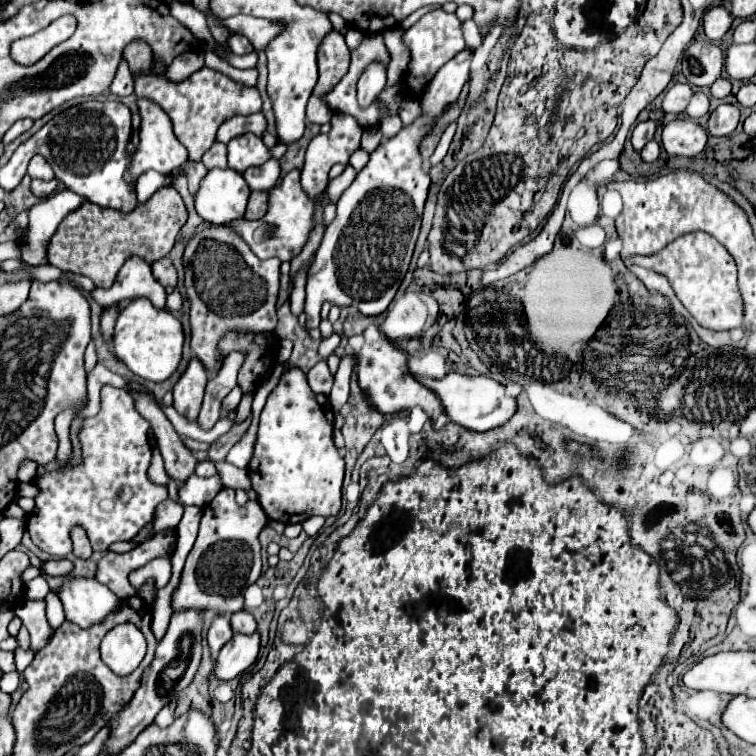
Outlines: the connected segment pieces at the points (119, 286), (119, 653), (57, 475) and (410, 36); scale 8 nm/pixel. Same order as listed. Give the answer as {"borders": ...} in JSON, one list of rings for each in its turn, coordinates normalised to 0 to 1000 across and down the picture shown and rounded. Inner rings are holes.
{"borders":[[[[169,343],[156,361],[153,374],[146,382],[124,382],[122,393],[135,406],[156,403],[164,396],[193,393],[201,398],[206,409],[217,409],[220,403],[220,385],[214,377],[206,374],[201,366],[198,351],[188,348],[188,343]]],[[[172,824],[153,827],[138,840],[132,864],[135,874],[140,874],[153,893],[172,893],[193,866],[193,845],[183,829]]],[[[148,509],[135,512],[132,544],[124,552],[108,554],[108,567],[103,573],[108,591],[108,610],[103,615],[87,615],[74,623],[61,623],[56,631],[45,634],[45,642],[50,644],[53,652],[45,657],[48,668],[42,679],[37,679],[34,684],[34,702],[40,705],[40,713],[50,726],[61,729],[69,737],[87,737],[90,729],[95,726],[90,700],[98,697],[98,692],[103,692],[114,700],[122,726],[140,729],[146,718],[177,713],[185,705],[185,700],[201,689],[206,668],[222,657],[222,649],[220,644],[204,644],[193,631],[193,620],[201,604],[201,591],[196,586],[196,567],[198,560],[180,544],[177,525],[169,517],[153,515]]],[[[577,12],[571,17],[563,17],[553,30],[548,30],[537,46],[534,46],[534,57],[545,70],[545,81],[540,89],[540,97],[534,102],[534,112],[542,115],[542,126],[558,126],[558,120],[563,118],[563,112],[569,110],[569,104],[577,99],[577,94],[595,81],[598,75],[603,75],[616,60],[614,60],[614,49],[611,49],[611,38],[608,38],[608,25],[598,17],[590,17],[585,12]]]]}

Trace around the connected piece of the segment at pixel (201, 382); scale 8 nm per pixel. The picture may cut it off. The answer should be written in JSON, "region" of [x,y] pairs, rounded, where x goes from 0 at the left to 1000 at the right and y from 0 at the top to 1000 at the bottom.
{"region":[[[254,472],[249,488],[230,509],[230,541],[249,557],[259,557],[262,552],[272,507],[275,507],[275,491],[259,472]]]}

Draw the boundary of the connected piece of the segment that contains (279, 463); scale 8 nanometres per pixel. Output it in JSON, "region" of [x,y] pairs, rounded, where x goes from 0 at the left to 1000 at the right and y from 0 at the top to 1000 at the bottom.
{"region":[[[377,485],[368,509],[360,515],[347,541],[336,602],[328,612],[333,649],[339,652],[341,665],[354,687],[381,694],[381,692],[399,692],[413,681],[426,681],[426,684],[447,681],[452,668],[450,647],[455,634],[455,604],[442,591],[439,567],[442,567],[442,544],[437,530],[429,522],[418,522],[410,517],[405,495],[399,489]]]}

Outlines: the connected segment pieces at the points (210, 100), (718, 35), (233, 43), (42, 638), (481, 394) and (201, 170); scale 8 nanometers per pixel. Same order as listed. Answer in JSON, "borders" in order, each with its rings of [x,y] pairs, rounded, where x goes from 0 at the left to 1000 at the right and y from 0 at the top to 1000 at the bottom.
{"borders":[[[[201,78],[198,91],[193,97],[180,97],[180,99],[175,97],[175,104],[177,104],[177,123],[183,128],[204,131],[220,147],[220,152],[228,160],[230,176],[238,184],[238,189],[249,197],[251,210],[265,210],[270,200],[278,197],[288,168],[299,157],[310,152],[333,152],[341,149],[347,142],[344,123],[339,115],[315,110],[302,99],[288,97],[278,89],[267,89],[243,107],[225,107],[220,104],[220,94],[204,91],[204,78]]],[[[955,7],[939,9],[929,25],[934,49],[939,54],[952,54],[960,46],[960,41],[968,36],[968,28],[971,28],[971,22],[966,20],[966,15],[960,9],[955,9]]],[[[304,46],[302,62],[304,62],[304,67],[312,70],[312,73],[325,73],[325,70],[333,70],[333,67],[336,67],[333,57],[331,57],[323,46]]],[[[32,795],[19,806],[19,811],[29,819],[32,829],[40,835],[42,843],[40,858],[42,861],[56,858],[66,848],[66,840],[71,837],[61,821],[61,795]]],[[[601,491],[590,493],[585,501],[566,501],[553,493],[542,493],[542,496],[548,501],[553,501],[553,507],[558,507],[563,515],[577,520],[590,552],[614,567],[622,567],[622,570],[656,567],[656,565],[667,562],[680,549],[680,541],[683,541],[680,528],[672,525],[667,517],[667,509],[661,509],[653,501],[619,499],[619,496],[606,496]]],[[[249,210],[238,224],[230,226],[230,231],[233,231],[235,226],[241,226],[243,234],[249,237],[249,250],[251,250],[251,255],[254,255],[254,253],[262,250],[262,242],[267,239],[267,234],[272,231],[275,224],[267,218],[267,213],[251,213],[251,210]]]]}

